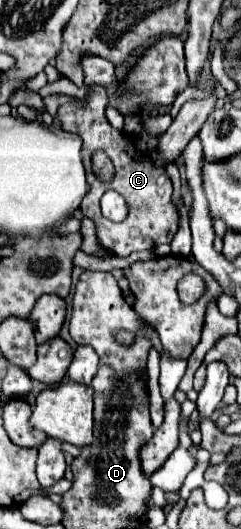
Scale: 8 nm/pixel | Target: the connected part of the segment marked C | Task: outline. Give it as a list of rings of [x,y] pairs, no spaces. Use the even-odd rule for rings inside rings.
[[[92,86],[82,100],[72,100],[72,102],[62,104],[58,108],[58,116],[62,120],[64,130],[78,134],[84,142],[82,144],[82,160],[90,162],[92,150],[102,150],[110,156],[110,160],[114,162],[114,168],[116,168],[116,174],[110,180],[110,184],[102,184],[96,180],[96,176],[92,172],[90,174],[86,172],[86,180],[88,180],[90,190],[80,204],[80,212],[86,218],[94,220],[98,242],[110,254],[128,256],[134,250],[152,250],[160,244],[170,244],[176,230],[178,230],[178,212],[170,202],[172,182],[170,182],[166,170],[156,168],[150,160],[142,160],[138,150],[132,146],[134,142],[110,126],[110,122],[104,116],[106,104],[108,104],[106,88]],[[106,190],[116,190],[118,194],[122,194],[126,198],[130,212],[128,212],[128,218],[124,222],[112,222],[112,220],[102,216],[100,198]]]

